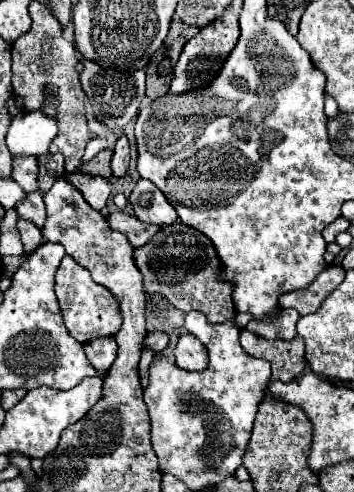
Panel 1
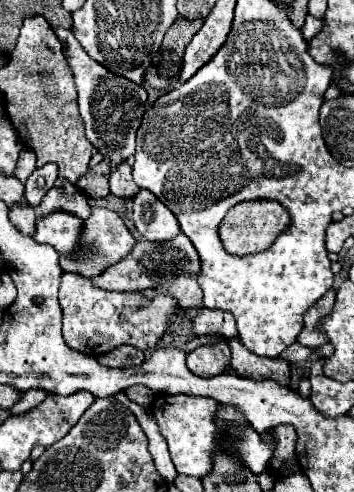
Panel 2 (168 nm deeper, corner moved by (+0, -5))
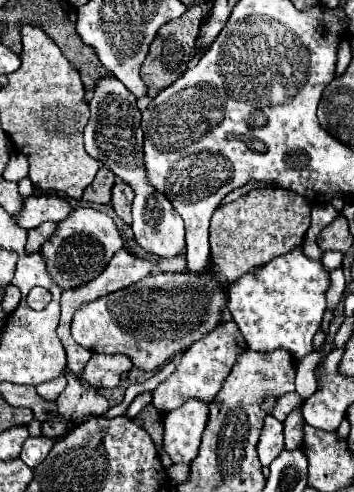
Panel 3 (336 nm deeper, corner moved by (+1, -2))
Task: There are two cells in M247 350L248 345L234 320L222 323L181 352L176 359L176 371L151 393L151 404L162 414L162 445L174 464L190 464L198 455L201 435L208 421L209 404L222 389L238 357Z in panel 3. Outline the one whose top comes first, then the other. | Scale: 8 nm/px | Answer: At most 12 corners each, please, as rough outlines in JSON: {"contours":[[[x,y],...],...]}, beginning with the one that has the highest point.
{"contours":[[[234,320],[178,355],[154,389],[162,414],[212,403],[248,345]],[[209,404],[162,413],[162,445],[174,464],[198,455]]]}

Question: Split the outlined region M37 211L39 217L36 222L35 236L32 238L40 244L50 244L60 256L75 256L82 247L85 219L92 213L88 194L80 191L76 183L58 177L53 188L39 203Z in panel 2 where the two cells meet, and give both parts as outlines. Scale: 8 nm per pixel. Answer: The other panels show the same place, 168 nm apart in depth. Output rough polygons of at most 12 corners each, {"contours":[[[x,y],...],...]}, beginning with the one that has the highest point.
{"contours":[[[57,178],[37,208],[40,217],[57,210],[83,220],[92,213],[88,194]],[[71,212],[38,217],[32,238],[60,256],[82,247],[85,220]]]}

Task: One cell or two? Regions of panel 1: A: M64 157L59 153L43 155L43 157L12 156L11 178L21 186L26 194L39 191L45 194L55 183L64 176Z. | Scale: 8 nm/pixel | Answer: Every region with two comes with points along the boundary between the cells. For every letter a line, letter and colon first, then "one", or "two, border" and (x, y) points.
A: two, border (38, 158), (37, 174), (38, 190)

